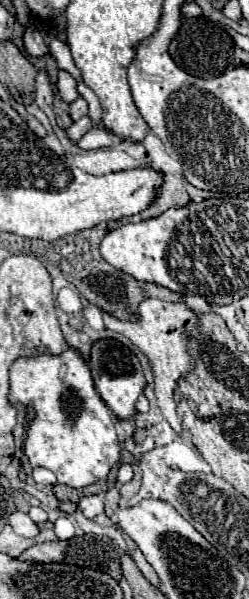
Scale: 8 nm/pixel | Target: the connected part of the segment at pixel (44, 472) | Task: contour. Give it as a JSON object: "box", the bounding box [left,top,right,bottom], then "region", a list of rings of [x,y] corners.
{"box":[33,467,57,485],"region":[[[35,467],[35,469],[33,469],[33,479],[35,479],[35,483],[39,483],[39,485],[57,485],[55,475],[53,475],[49,469],[45,469],[45,467]]]}

